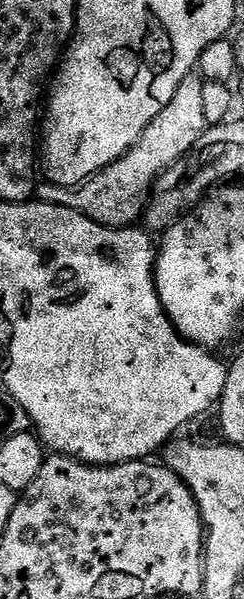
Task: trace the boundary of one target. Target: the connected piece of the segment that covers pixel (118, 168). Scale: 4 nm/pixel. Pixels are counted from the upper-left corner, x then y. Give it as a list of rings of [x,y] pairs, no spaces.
[[[193,73],[178,85],[178,93],[170,105],[146,125],[146,133],[138,137],[136,144],[118,161],[114,161],[97,175],[92,175],[78,187],[57,187],[54,183],[41,182],[36,188],[35,198],[41,203],[62,205],[90,217],[103,227],[131,227],[141,222],[144,208],[152,196],[152,185],[161,173],[170,169],[202,137],[209,127],[204,111],[202,89],[205,80]]]

